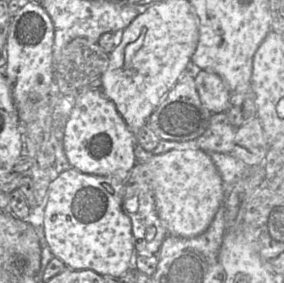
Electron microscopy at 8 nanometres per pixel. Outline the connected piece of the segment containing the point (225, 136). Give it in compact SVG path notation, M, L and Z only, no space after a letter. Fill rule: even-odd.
M226 112L214 113L211 115L206 131L196 139L189 141L170 141L160 139L153 154L163 154L171 150L201 149L206 152L219 152L232 154L234 149L234 138L236 129L230 122Z

